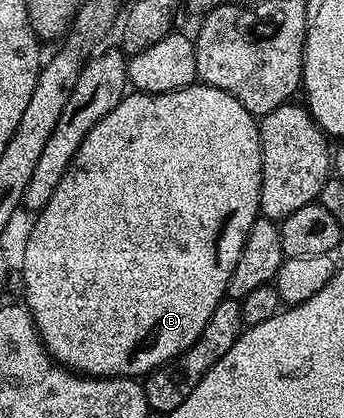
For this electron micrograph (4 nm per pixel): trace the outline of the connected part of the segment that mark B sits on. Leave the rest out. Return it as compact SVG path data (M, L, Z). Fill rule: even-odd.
M193 84L184 86L180 90L172 90L168 94L141 94L139 92L129 92L124 99L119 102L114 109L106 112L90 132L86 132L86 140L78 148L78 152L72 157L72 162L68 165L68 171L62 176L58 188L54 188L54 196L50 196L47 204L35 215L36 223L32 226L32 231L28 234L28 239L24 242L24 298L28 313L31 314L33 322L36 323L36 331L40 333L40 340L45 350L52 355L59 365L75 372L80 376L89 378L134 378L147 376L153 370L177 358L183 350L190 348L202 336L202 328L214 316L214 308L226 297L228 292L228 281L234 272L234 264L238 264L238 256L246 244L246 236L250 228L255 224L256 219L261 217L260 213L260 181L262 180L262 156L260 155L260 127L257 119L249 112L245 106L234 96L222 92L213 86L203 84Z

